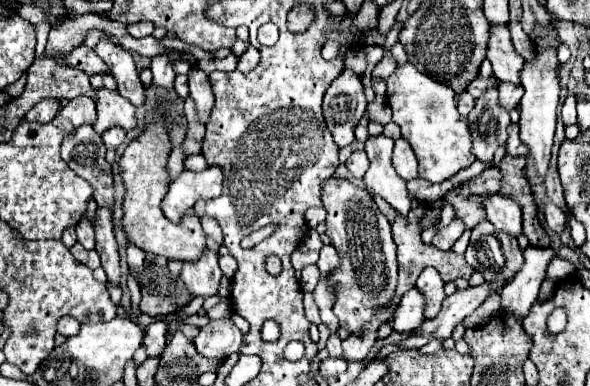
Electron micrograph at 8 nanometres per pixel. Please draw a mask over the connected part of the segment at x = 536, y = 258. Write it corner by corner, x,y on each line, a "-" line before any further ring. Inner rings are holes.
528,247
524,251
524,265
516,273
516,277
506,283
500,291
502,303
500,309
514,313
520,321
530,313
532,305
538,301
540,285
546,277
546,267
554,257
554,249
538,249

